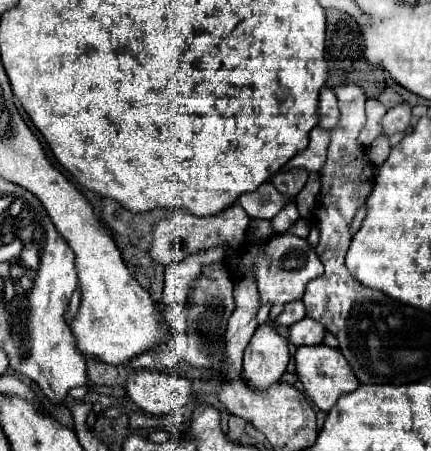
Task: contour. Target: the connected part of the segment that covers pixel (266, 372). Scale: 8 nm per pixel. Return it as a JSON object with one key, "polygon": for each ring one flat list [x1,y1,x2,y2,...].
{"polygon":[[271,323,257,327,243,357,243,381,253,391,267,391,275,385,289,363,287,339,281,337]]}

